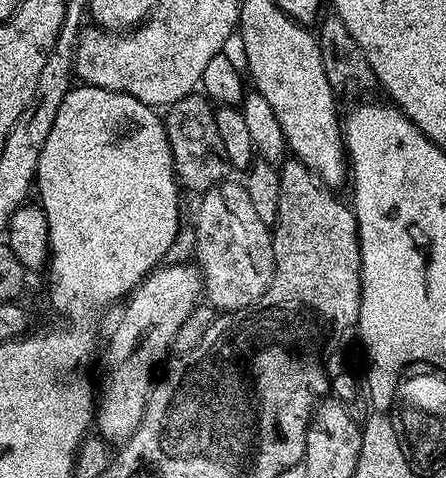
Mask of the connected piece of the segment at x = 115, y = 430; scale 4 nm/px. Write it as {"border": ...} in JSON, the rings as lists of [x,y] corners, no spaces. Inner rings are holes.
{"border":[[[194,264],[163,268],[149,273],[131,290],[103,353],[103,382],[97,385],[93,425],[96,430],[99,428],[98,436],[111,447],[122,446],[137,431],[157,373],[155,365],[164,364],[173,335],[189,319],[205,293],[203,274]]]}

